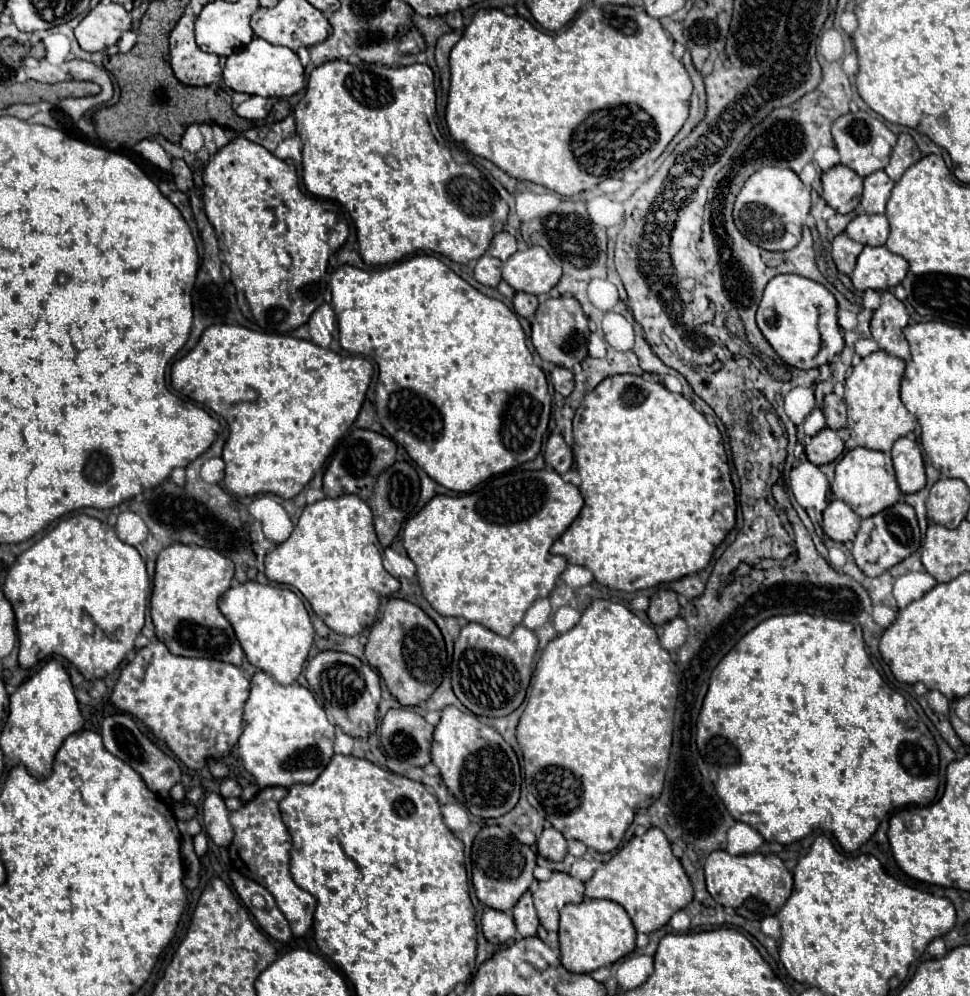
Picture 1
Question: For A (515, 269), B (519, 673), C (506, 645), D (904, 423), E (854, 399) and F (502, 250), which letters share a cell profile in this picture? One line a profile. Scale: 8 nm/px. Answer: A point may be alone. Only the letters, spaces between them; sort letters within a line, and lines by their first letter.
A
B C
D E
F

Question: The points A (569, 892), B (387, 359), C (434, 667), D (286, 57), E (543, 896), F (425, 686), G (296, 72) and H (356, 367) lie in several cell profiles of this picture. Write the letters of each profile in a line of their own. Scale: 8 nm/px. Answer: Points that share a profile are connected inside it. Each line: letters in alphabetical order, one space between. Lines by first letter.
A E
B
C F
D G
H

